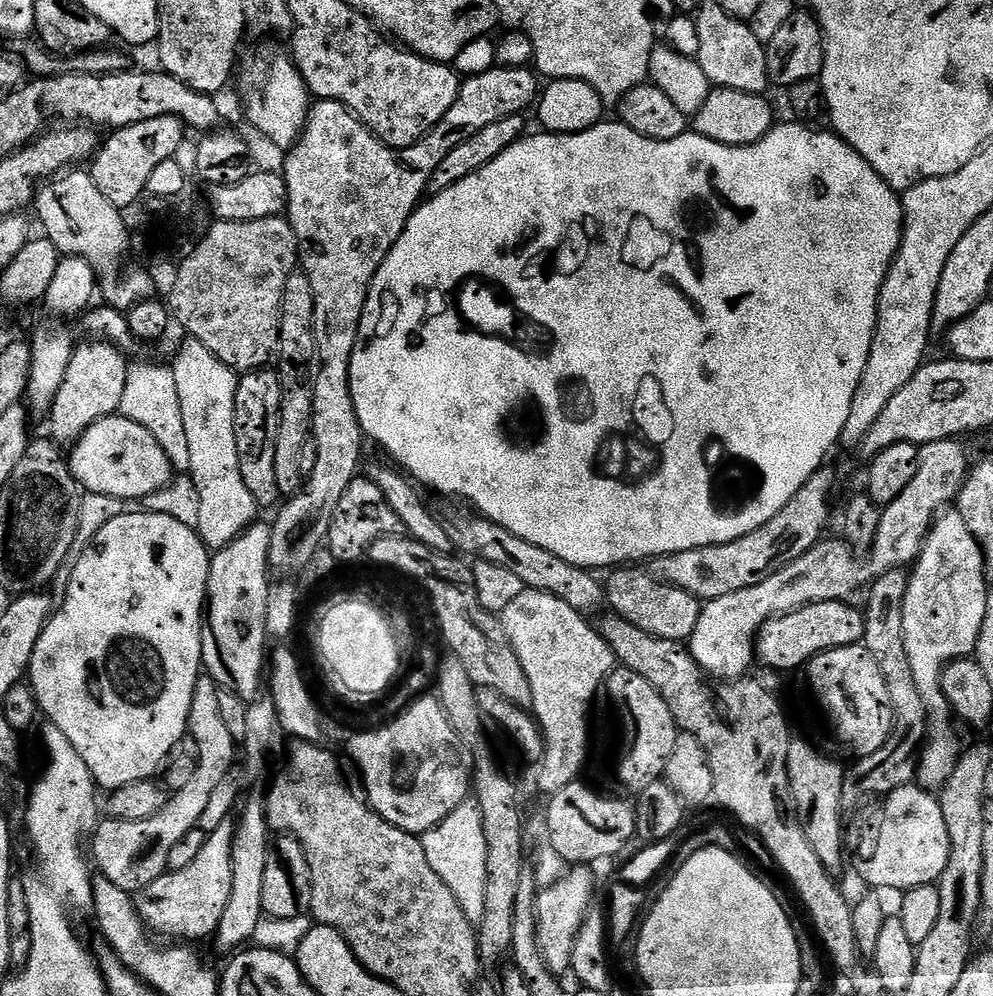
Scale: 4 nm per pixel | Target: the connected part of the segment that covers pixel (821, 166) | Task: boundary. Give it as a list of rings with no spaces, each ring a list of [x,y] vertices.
[[[623,122],[608,123],[595,124],[590,130],[573,136],[525,135],[514,146],[502,150],[494,162],[482,166],[482,170],[462,178],[462,182],[450,186],[450,190],[442,190],[442,194],[425,199],[412,213],[406,230],[402,230],[398,242],[394,242],[382,266],[374,274],[362,310],[354,354],[350,358],[350,394],[354,398],[354,410],[361,433],[380,444],[381,450],[389,456],[389,461],[397,460],[392,462],[399,465],[417,485],[425,489],[433,488],[444,496],[469,500],[473,504],[469,505],[485,520],[492,521],[534,546],[542,546],[542,550],[550,550],[550,554],[574,566],[589,570],[612,570],[617,566],[640,562],[636,560],[648,562],[657,556],[673,556],[675,552],[741,540],[746,534],[766,526],[766,522],[770,522],[770,518],[774,518],[774,514],[785,508],[794,494],[806,486],[808,479],[819,468],[825,467],[827,460],[824,459],[828,451],[840,444],[846,418],[850,418],[854,390],[858,390],[858,382],[862,382],[862,370],[866,370],[866,362],[870,358],[870,346],[874,342],[878,318],[878,300],[890,266],[900,249],[900,230],[904,223],[901,197],[835,131],[815,132],[812,129],[815,127],[800,122],[777,123],[756,144],[735,148],[695,134],[685,134],[673,140],[647,140]]]

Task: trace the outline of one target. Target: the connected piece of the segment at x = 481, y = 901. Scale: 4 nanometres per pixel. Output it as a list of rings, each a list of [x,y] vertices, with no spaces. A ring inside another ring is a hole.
[[[475,799],[462,801],[453,812],[446,814],[446,818],[442,818],[442,822],[438,822],[438,826],[423,833],[422,839],[434,874],[441,876],[450,886],[468,919],[479,922],[486,901],[486,841],[482,814]]]

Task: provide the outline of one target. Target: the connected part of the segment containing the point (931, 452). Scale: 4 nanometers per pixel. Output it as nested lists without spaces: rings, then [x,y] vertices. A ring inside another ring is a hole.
[[[959,439],[943,440],[933,444],[925,444],[920,448],[920,461],[918,470],[914,474],[910,486],[894,498],[894,502],[883,505],[878,522],[878,534],[874,538],[868,556],[863,560],[863,555],[854,554],[843,539],[825,539],[814,545],[802,558],[798,558],[790,566],[778,570],[766,582],[758,586],[750,586],[750,590],[734,590],[734,594],[725,594],[722,598],[714,598],[707,601],[700,609],[698,626],[694,626],[694,634],[686,642],[686,648],[691,653],[693,661],[700,667],[701,671],[709,677],[717,676],[720,682],[735,682],[743,680],[749,675],[748,667],[754,664],[754,649],[756,647],[756,634],[767,620],[773,620],[776,616],[784,616],[808,604],[818,602],[830,602],[831,600],[847,601],[856,591],[867,589],[872,581],[879,576],[885,576],[887,572],[907,569],[916,563],[920,552],[924,548],[924,542],[928,538],[928,531],[936,523],[938,517],[956,500],[960,495],[960,487],[970,475],[970,463],[968,456]]]

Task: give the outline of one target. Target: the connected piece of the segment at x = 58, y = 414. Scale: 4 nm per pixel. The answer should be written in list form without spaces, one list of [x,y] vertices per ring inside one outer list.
[[[87,342],[75,349],[70,358],[70,366],[66,366],[66,379],[62,381],[62,390],[58,390],[58,398],[54,398],[50,421],[52,420],[51,439],[61,446],[71,446],[80,439],[80,435],[90,426],[107,416],[115,416],[120,411],[122,394],[125,393],[129,361],[124,361],[125,353],[107,342]]]

